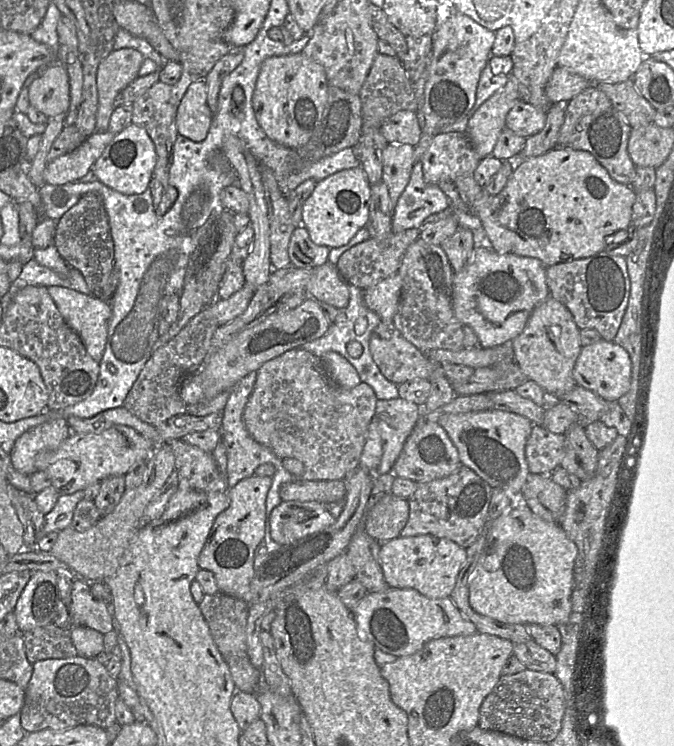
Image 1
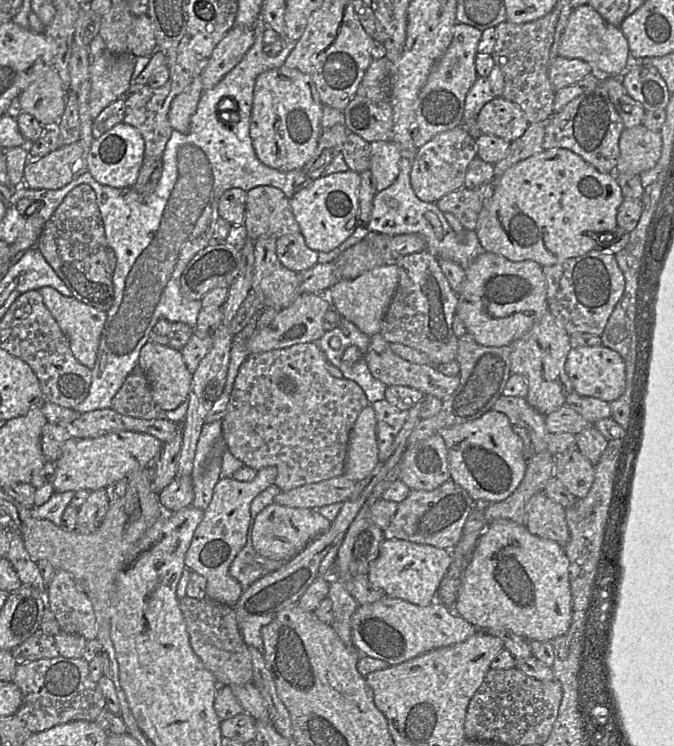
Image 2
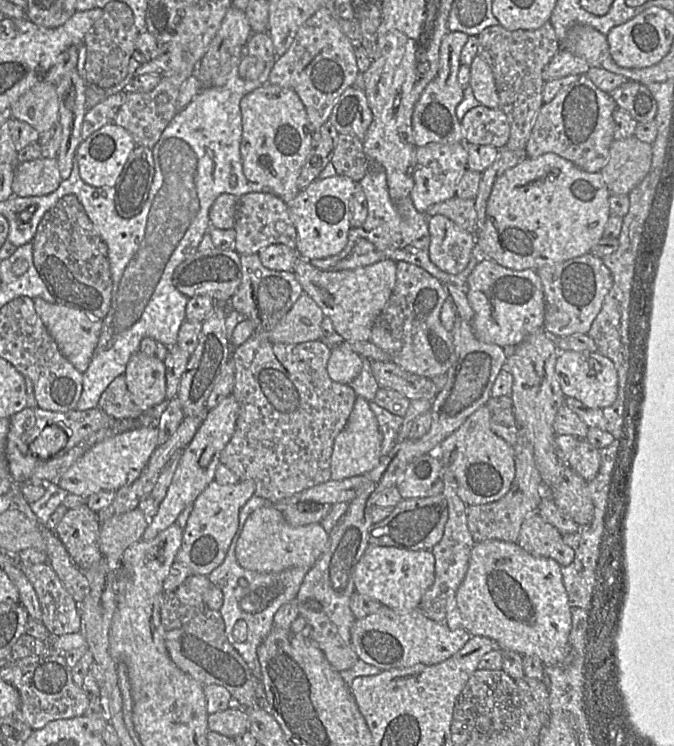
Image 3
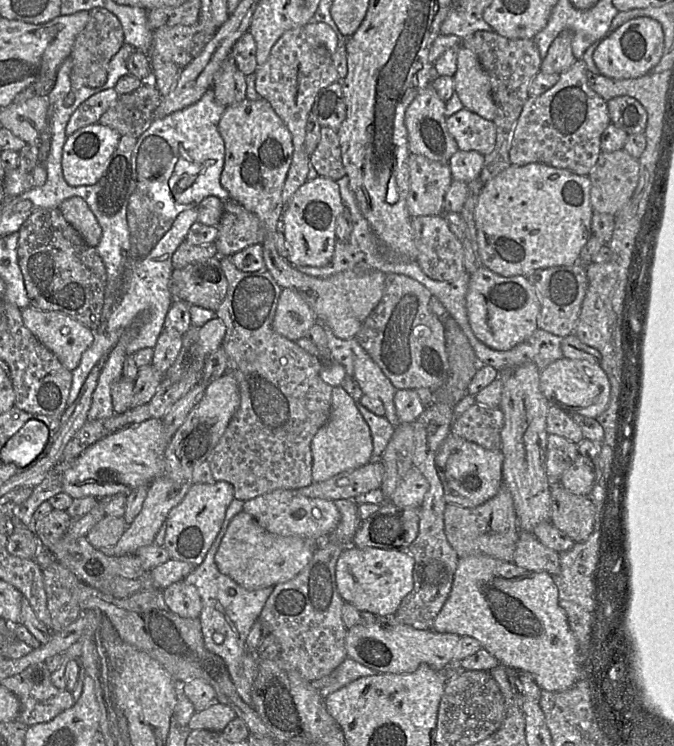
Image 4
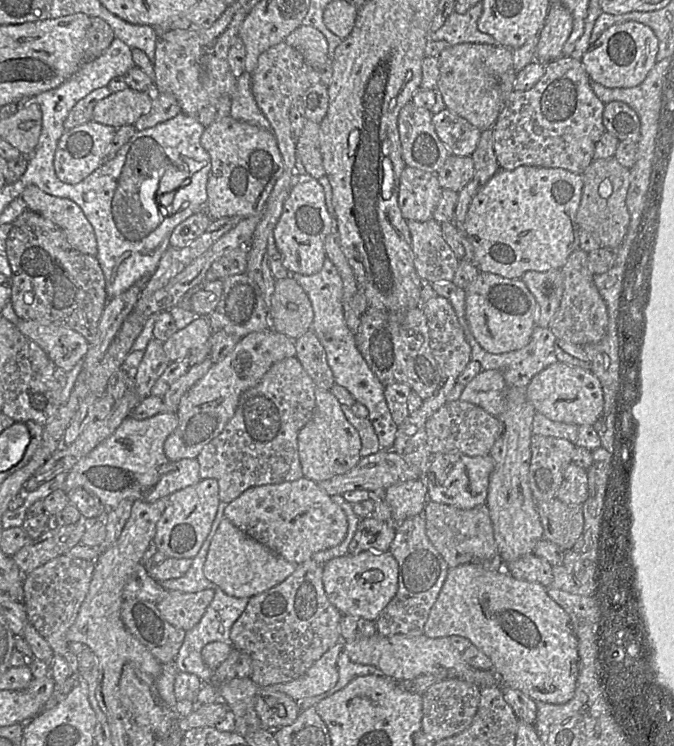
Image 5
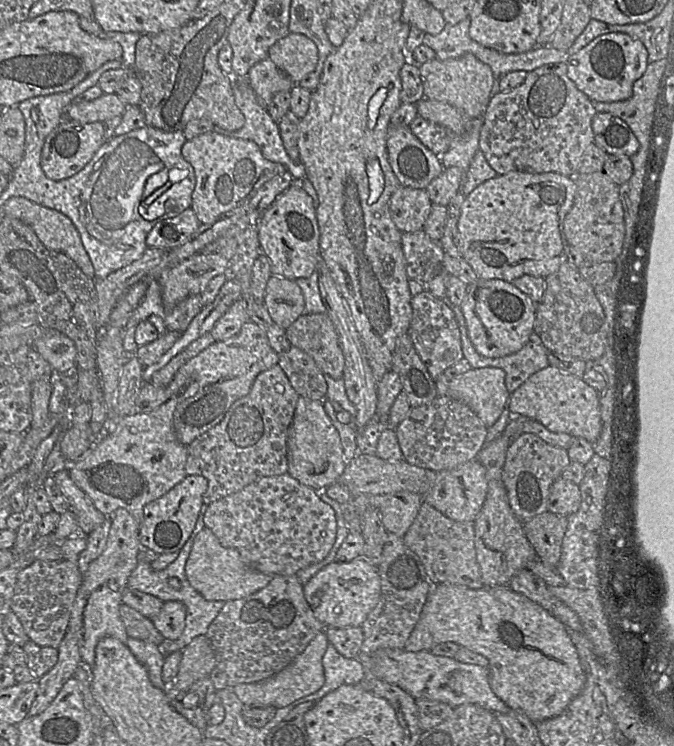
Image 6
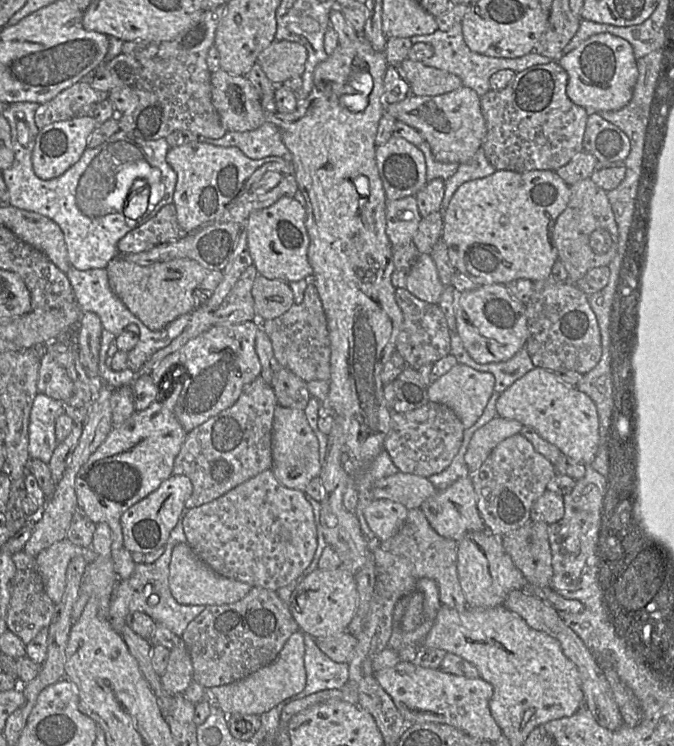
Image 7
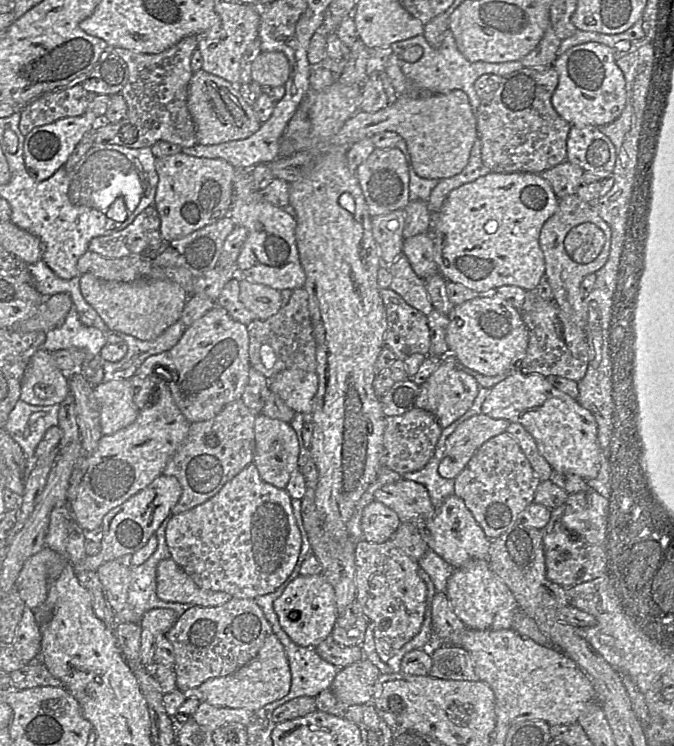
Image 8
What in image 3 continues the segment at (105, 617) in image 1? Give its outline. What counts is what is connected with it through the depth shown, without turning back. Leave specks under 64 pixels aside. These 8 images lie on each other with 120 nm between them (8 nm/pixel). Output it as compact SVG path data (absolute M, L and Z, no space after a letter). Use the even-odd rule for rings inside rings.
M23 563L22 568L37 593L42 622L50 636L80 633L79 604L66 590L51 565Z

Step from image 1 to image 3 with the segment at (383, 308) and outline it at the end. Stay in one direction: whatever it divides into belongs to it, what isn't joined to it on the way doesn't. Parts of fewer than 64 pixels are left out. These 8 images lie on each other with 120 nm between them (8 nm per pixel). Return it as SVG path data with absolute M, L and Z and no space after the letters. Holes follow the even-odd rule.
M299 258L292 272L304 293L332 320L334 331L346 342L369 340L373 323L388 302L396 282L396 262L391 259L350 270L323 271Z

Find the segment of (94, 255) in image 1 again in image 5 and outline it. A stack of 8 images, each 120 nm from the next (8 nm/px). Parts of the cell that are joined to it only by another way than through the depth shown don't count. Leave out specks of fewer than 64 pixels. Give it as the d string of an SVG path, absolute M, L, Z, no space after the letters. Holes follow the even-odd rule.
M26 210L11 224L6 255L11 267L11 304L20 319L70 328L90 343L107 303L105 278L96 256L74 249L64 231L42 215Z

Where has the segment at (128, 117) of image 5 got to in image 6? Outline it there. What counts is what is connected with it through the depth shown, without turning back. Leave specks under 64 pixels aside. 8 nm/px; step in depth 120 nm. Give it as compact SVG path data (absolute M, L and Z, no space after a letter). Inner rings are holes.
M116 93L102 94L88 102L73 102L66 109L65 115L71 121L81 123L106 122L114 117L122 117L127 105Z

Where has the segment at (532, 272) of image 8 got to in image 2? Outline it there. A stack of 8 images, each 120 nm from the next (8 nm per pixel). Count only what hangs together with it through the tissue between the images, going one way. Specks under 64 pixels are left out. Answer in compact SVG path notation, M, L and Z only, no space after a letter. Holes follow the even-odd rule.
M552 148L543 150L522 161L517 162L507 169L500 177L496 177L496 186L493 195L485 202L478 223L476 234L483 249L504 256L508 260L519 262L532 260L542 267L557 264L568 258L581 256L591 250L601 250L607 242L614 242L617 239L611 231L616 231L618 227L616 221L617 210L624 198L621 188L616 181L616 174L601 173L592 165L585 162L578 154L564 148Z

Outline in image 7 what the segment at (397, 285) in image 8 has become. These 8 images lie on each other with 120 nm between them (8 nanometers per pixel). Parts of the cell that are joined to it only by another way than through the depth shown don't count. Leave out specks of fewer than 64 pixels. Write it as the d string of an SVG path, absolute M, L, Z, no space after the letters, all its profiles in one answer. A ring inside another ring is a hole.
M420 254L406 274L405 289L422 301L438 304L446 287L430 254Z

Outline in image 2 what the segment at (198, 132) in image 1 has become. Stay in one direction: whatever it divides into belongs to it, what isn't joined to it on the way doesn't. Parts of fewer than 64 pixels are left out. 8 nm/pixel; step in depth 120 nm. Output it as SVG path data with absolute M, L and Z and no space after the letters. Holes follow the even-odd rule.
M198 77L173 100L168 114L173 130L181 133L189 132L191 117L203 93L203 82L201 77Z

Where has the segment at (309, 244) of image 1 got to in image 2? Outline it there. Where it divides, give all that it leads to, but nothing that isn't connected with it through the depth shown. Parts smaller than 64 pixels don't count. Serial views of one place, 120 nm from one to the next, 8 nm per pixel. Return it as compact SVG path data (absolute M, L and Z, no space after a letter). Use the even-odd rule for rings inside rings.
M300 232L278 238L276 252L284 267L297 273L308 270L319 263L319 252L306 245Z

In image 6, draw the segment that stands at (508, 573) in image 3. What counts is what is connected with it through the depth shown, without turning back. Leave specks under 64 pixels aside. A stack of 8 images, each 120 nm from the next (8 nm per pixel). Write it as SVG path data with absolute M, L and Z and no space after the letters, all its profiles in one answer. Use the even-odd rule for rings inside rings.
M449 583L434 586L403 649L430 651L444 642L457 643L486 657L493 693L534 723L561 714L585 684L579 654L565 626L507 585L480 589Z

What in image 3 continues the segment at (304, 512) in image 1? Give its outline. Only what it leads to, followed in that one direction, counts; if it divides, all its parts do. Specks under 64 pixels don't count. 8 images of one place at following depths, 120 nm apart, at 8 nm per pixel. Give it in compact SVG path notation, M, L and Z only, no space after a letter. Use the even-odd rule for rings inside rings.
M272 504L256 509L249 515L239 535L235 556L245 569L278 574L293 567L312 567L325 550L330 535L320 523L290 525L279 508Z

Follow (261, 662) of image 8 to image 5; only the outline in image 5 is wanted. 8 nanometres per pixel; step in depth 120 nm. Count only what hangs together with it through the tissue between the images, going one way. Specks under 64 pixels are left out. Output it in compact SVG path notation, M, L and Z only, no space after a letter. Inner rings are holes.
M343 641L336 643L302 676L289 682L271 685L295 701L301 701L330 690L338 680L337 659L343 650Z

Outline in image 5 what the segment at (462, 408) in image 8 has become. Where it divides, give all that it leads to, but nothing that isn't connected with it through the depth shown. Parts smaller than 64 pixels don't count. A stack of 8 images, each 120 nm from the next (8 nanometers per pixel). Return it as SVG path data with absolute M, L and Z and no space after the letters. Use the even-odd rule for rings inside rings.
M483 369L463 389L461 400L483 408L498 417L505 410L508 385L503 375L495 369Z

